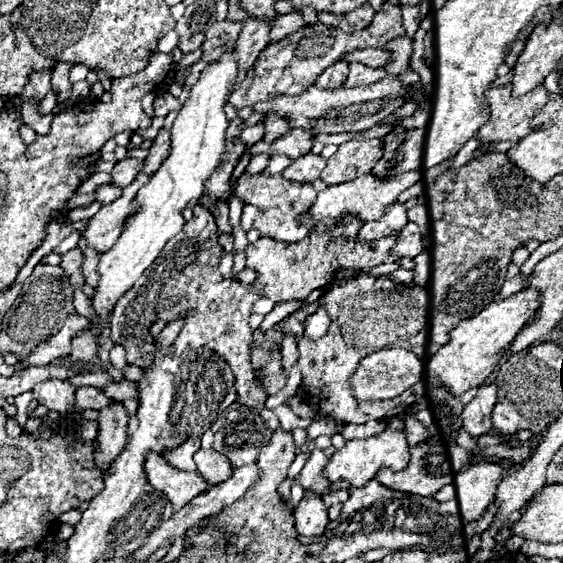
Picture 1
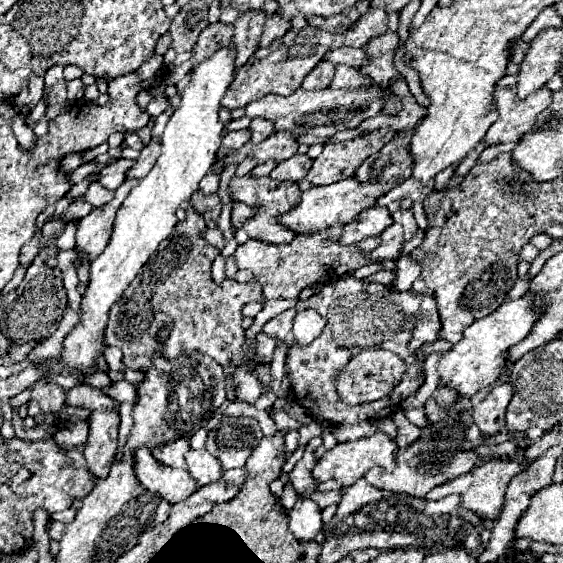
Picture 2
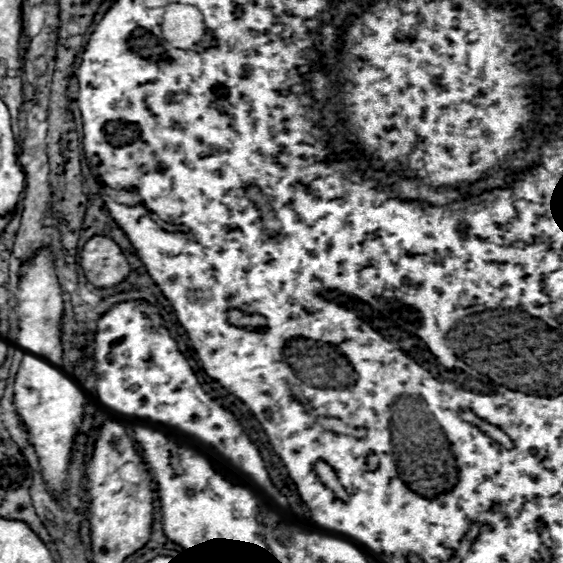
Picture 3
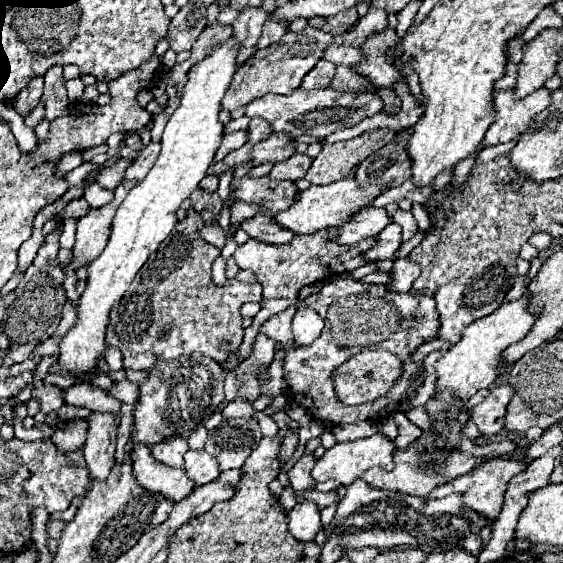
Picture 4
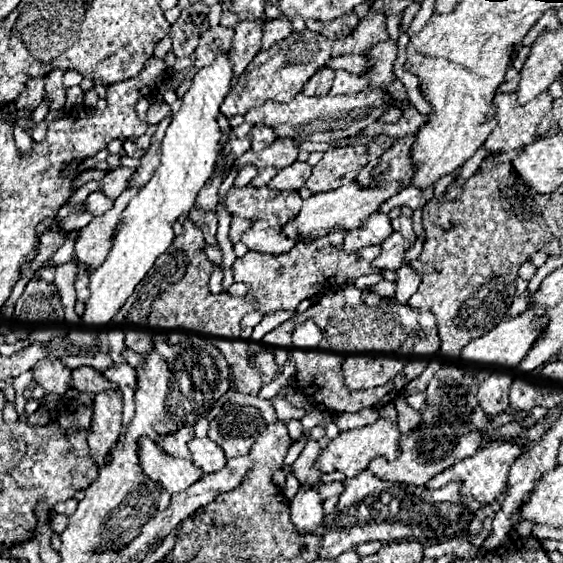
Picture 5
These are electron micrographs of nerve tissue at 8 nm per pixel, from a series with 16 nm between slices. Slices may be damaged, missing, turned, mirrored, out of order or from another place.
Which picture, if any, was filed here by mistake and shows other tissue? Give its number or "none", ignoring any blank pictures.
3

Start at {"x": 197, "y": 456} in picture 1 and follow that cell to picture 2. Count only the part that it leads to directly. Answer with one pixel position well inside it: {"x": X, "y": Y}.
{"x": 203, "y": 467}

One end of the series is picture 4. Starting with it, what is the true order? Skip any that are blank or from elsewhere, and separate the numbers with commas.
4, 2, 5, 1

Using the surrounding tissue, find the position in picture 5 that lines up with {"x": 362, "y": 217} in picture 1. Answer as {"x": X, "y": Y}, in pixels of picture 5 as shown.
{"x": 349, "y": 226}

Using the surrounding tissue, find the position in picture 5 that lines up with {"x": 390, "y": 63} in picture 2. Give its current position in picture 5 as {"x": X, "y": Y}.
{"x": 389, "y": 69}

